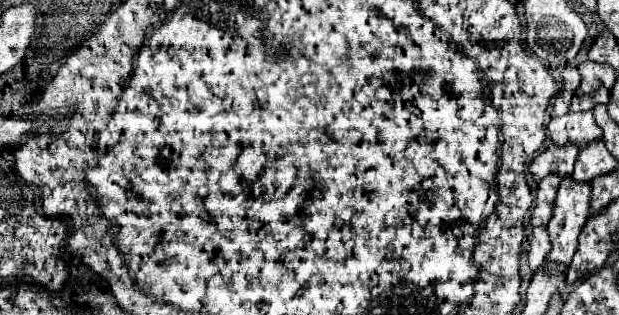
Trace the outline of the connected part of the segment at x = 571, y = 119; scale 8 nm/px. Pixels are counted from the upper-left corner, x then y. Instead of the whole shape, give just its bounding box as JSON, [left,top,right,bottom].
[547,111,601,147]

